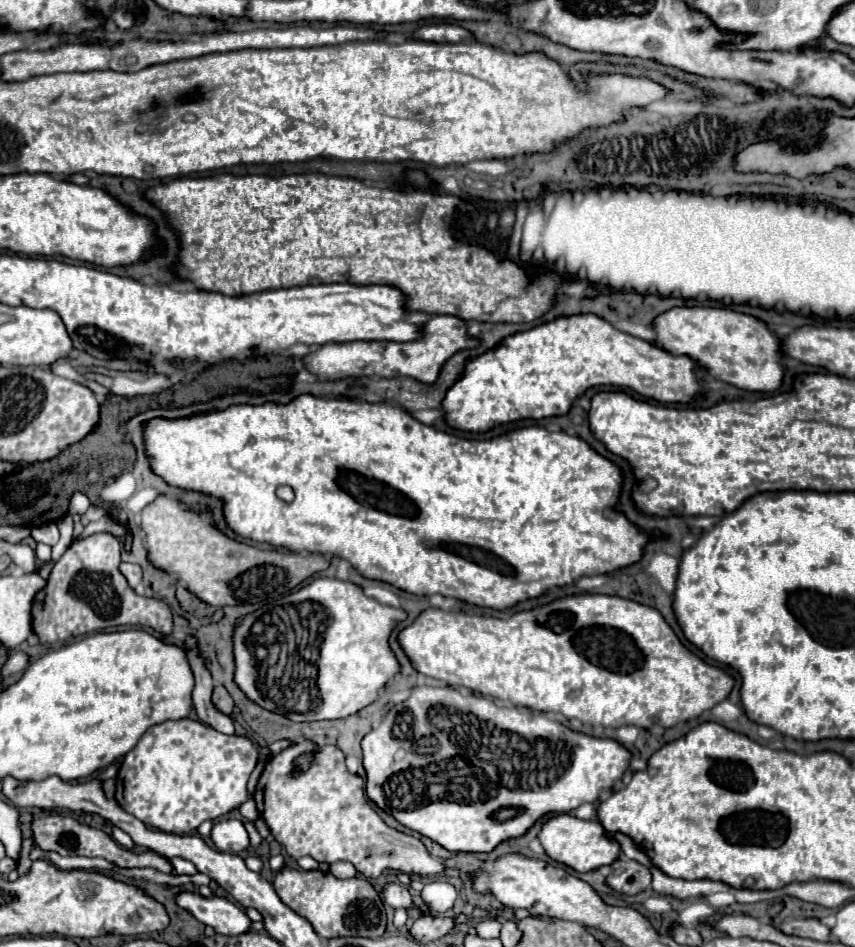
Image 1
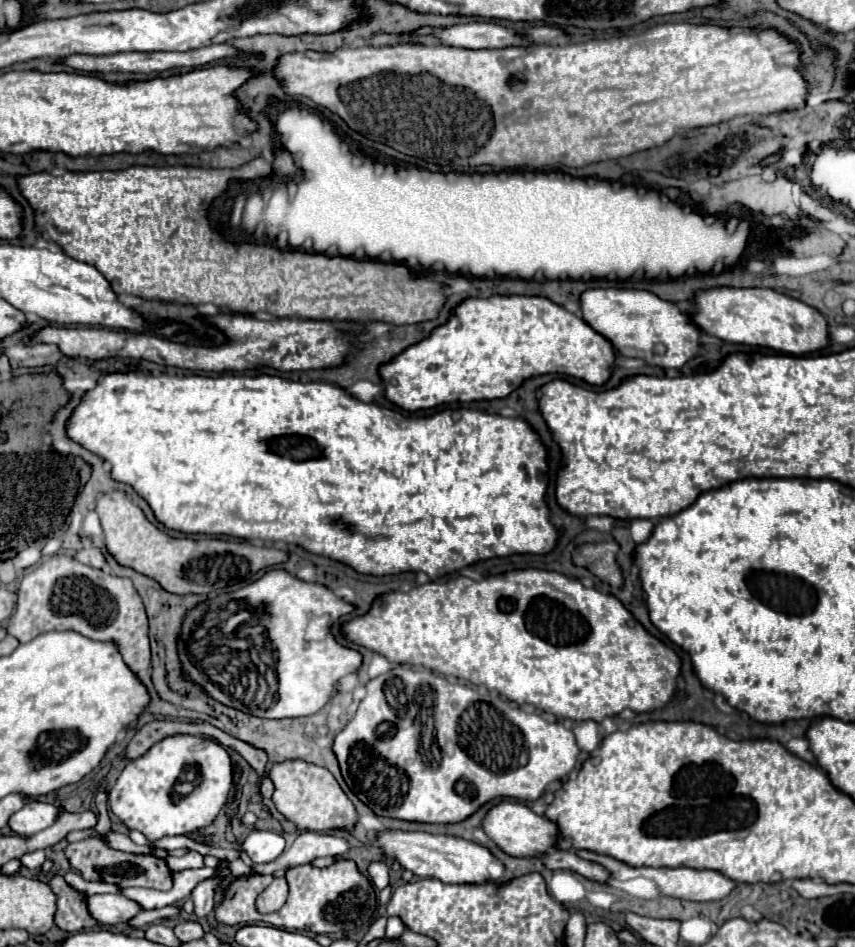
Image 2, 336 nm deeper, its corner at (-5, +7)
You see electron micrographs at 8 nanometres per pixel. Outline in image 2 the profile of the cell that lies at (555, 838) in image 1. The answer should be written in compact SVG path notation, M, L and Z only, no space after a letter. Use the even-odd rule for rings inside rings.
M507 800L495 804L485 814L481 828L497 844L497 848L501 848L509 856L521 856L521 858L533 856L533 854L543 854L559 838L559 830L551 820L547 820L545 816L533 814L527 806L523 806L519 802L507 802Z

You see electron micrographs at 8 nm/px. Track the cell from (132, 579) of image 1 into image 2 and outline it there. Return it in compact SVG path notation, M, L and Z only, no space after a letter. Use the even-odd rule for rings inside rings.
M89 546L89 548L81 548L73 554L73 558L81 564L87 564L87 566L93 566L93 568L101 568L105 564L105 558L101 554L101 550Z

